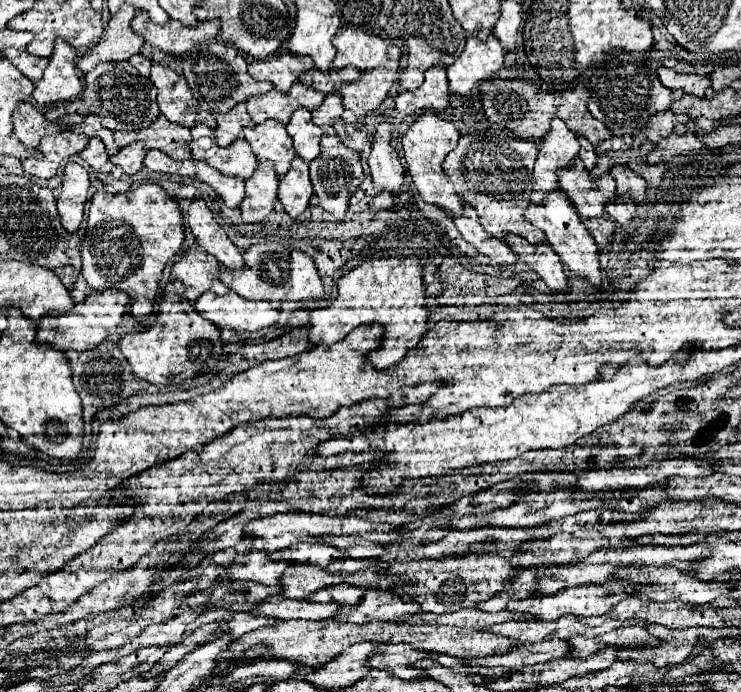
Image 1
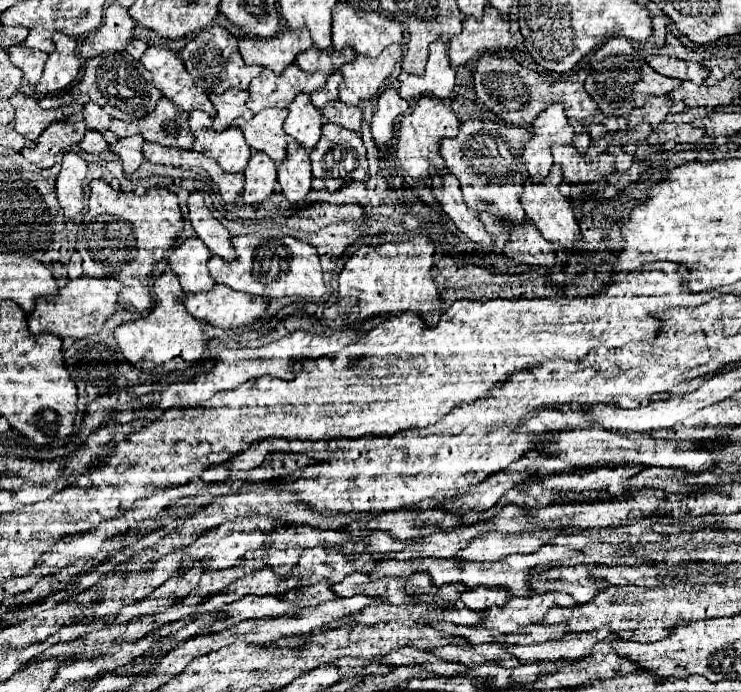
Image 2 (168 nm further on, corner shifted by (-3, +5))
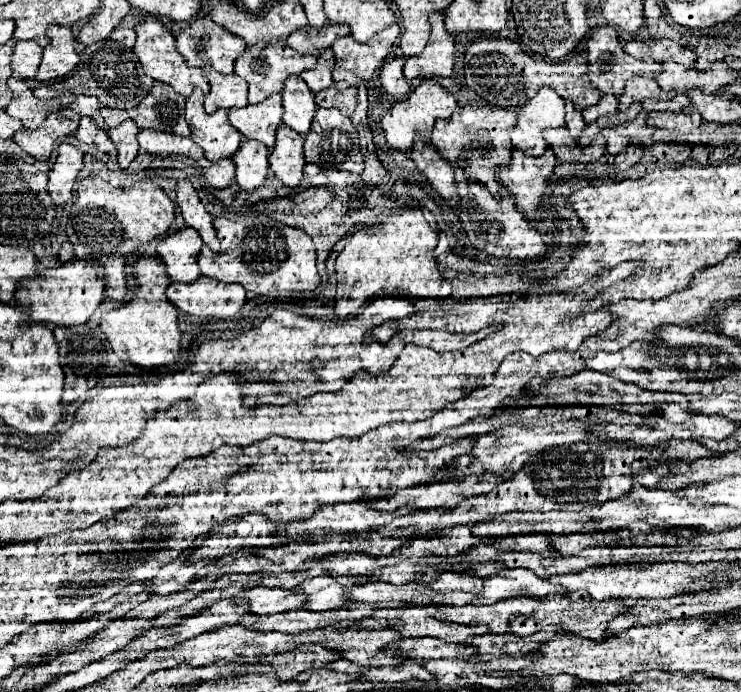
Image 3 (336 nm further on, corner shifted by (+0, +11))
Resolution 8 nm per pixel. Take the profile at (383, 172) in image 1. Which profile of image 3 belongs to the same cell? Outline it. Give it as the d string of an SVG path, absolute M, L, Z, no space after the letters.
M396 57L392 61L388 61L382 67L380 73L380 81L382 81L382 91L390 101L402 101L404 97L408 97L410 93L410 85L402 75L402 65L404 65L404 57Z

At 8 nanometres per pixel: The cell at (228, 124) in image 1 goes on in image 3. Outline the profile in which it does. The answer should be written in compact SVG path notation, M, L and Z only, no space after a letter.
M212 67L204 69L204 75L210 83L210 93L204 101L206 113L216 113L216 109L248 105L248 83L242 77L238 77L236 73L220 75Z

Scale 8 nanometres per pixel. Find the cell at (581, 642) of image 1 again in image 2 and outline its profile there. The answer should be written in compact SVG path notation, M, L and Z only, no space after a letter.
M569 633L559 639L552 639L532 646L509 645L506 650L521 664L529 661L557 661L557 659L581 659L599 643L591 633Z

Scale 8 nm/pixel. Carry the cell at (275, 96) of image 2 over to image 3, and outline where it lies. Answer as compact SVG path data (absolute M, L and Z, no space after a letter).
M258 41L256 45L250 45L240 55L240 59L236 61L234 73L238 73L250 87L248 89L248 103L260 103L264 99L268 99L272 93L280 93L282 87L284 87L284 81L290 75L300 75L300 73L304 73L312 67L316 67L316 57L314 55L298 55L286 43Z

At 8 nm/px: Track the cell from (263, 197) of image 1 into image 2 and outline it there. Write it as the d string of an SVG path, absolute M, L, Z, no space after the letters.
M255 151L243 175L245 175L245 187L241 197L247 205L265 201L273 193L277 181L277 167L271 159L267 159L267 155Z

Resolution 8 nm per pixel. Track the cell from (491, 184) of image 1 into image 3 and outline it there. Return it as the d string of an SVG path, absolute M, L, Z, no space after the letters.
M468 105L458 107L449 119L437 119L431 134L431 143L440 155L452 165L460 167L468 181L488 187L494 197L500 197L500 183L496 181L498 169L509 165L512 147L510 131L516 125L516 113L500 107Z

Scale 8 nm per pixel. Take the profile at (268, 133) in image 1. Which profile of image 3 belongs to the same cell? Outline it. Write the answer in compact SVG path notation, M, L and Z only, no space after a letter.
M270 95L258 105L246 105L244 109L230 109L230 123L246 137L264 143L272 149L276 141L276 129L282 123L282 97Z

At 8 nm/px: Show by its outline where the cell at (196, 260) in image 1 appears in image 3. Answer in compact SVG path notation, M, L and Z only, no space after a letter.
M184 227L174 235L160 239L156 251L166 263L166 273L172 281L192 283L202 275L198 269L198 253L202 245L200 235L192 227Z

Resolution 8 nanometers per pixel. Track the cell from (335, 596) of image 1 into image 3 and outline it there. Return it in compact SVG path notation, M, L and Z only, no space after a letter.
M252 587L246 589L238 599L246 599L250 605L252 613L282 613L282 611L292 611L300 609L302 603L308 599L304 591L296 589L282 589L282 587Z

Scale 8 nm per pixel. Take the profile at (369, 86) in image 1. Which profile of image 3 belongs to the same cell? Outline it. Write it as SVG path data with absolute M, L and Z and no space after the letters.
M392 25L380 31L368 43L358 43L350 35L338 39L332 45L336 57L336 67L332 73L334 81L346 81L352 87L356 87L362 81L370 81L374 73L384 65L398 35L398 25Z

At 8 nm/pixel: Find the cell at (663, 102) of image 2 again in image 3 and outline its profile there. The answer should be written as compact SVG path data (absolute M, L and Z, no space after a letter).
M634 77L626 83L626 89L624 93L620 95L620 103L618 107L622 105L624 107L630 107L634 101L644 101L644 99L668 99L668 93L664 93L660 89L660 85L656 85L654 79L646 79L646 77Z

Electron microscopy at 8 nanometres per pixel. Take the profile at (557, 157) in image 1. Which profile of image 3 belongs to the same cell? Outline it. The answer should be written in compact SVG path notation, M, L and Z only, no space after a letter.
M542 87L518 113L518 125L510 131L512 145L530 155L540 157L546 151L542 131L546 127L564 127L564 99L550 87Z

